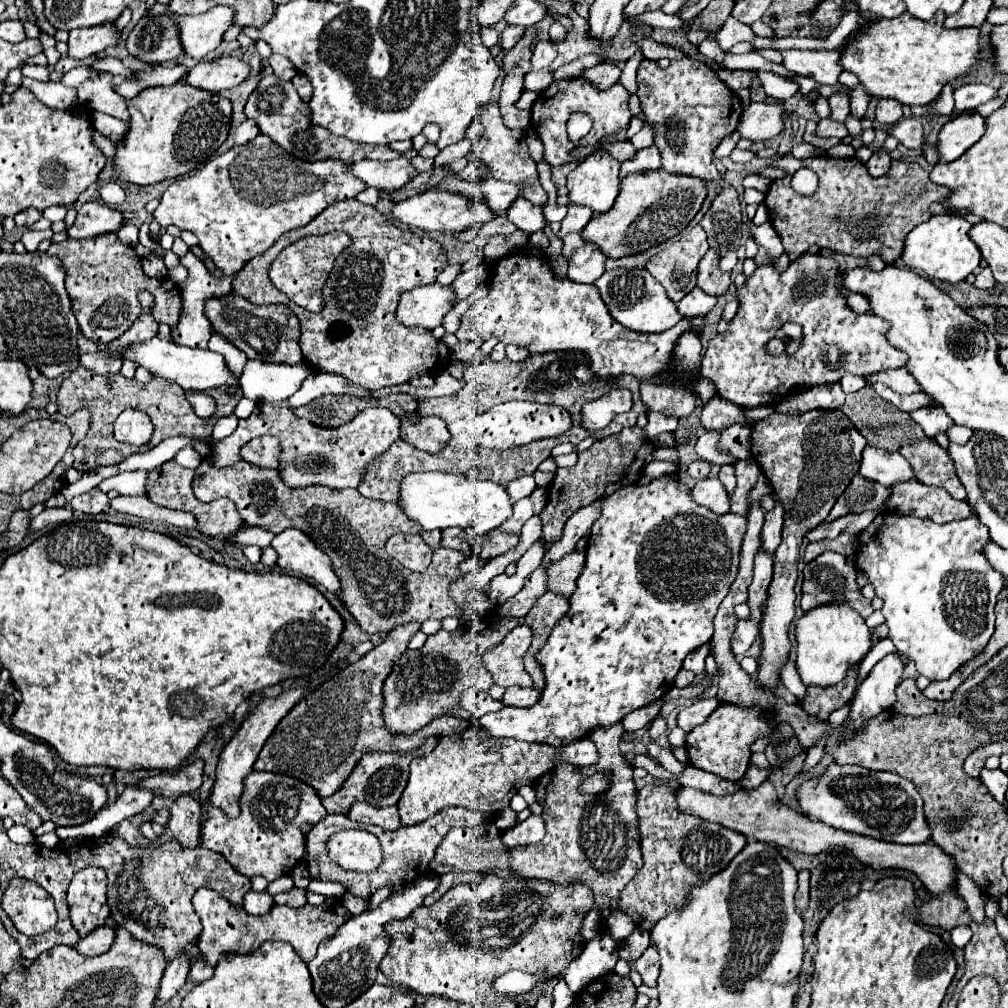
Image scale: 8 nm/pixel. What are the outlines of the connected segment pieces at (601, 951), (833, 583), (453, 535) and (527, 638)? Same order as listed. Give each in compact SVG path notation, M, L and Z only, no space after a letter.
M599 933L585 945L583 953L575 957L565 971L559 973L559 977L563 977L569 989L579 995L591 981L613 971L617 959L617 943L611 937L603 937L603 933Z
M825 551L821 553L817 559L813 559L811 563L805 565L803 569L803 575L805 575L805 581L803 581L803 597L801 597L801 609L803 611L809 611L809 609L815 609L819 605L849 605L851 609L855 609L861 617L869 617L873 613L873 607L871 607L871 599L865 599L861 593L859 593L859 585L855 581L855 567L849 567L845 563L845 557L839 555L839 553L833 553L833 551Z
M445 529L443 531L443 545L449 549L459 549L475 559L493 559L517 545L517 535L507 535L499 529L477 535L471 529Z
M521 625L511 631L503 639L503 643L495 649L491 649L485 657L483 663L493 673L493 681L501 687L531 687L533 681L527 675L523 667L523 655L531 645L531 627Z

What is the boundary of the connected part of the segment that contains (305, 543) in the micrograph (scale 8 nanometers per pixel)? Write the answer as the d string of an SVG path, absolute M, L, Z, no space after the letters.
M285 529L271 541L277 553L277 565L281 569L303 575L333 591L339 597L339 577L333 573L329 557L317 549L317 545L297 529Z

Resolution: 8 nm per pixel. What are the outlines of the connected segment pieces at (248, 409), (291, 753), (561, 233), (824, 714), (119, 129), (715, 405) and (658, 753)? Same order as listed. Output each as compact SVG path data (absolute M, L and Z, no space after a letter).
M243 397L243 399L239 401L237 409L235 409L235 415L237 415L239 419L245 419L245 417L249 417L249 415L253 413L253 409L255 409L255 401L251 401L251 399Z
M405 623L395 627L387 639L377 645L371 653L357 659L355 663L339 669L331 679L319 685L309 697L301 699L277 725L277 731L265 741L263 751L259 753L253 769L255 771L273 771L285 773L291 777L299 777L301 781L313 785L321 797L329 797L335 793L343 781L349 777L359 757L365 753L409 753L419 749L427 737L445 737L466 730L467 720L457 717L437 717L429 723L429 731L425 729L409 735L409 737L393 737L387 733L381 721L383 707L383 681L387 679L393 663L407 649L411 637L421 629L421 623Z
M557 197L559 199L559 203L561 205L569 205L569 213L567 213L567 217L561 221L561 229L557 231L557 233L553 233L555 237L559 237L559 239L563 239L565 235L569 235L569 233L581 233L583 231L583 227L587 225L587 221L593 217L593 211L589 209L589 207L579 207L579 205L571 205L569 201L567 201L567 197Z
M853 669L853 673L849 673L849 677L845 677L845 681L841 681L841 685L833 685L829 689L807 689L807 697L801 703L801 707L807 709L809 715L827 719L831 715L831 711L843 707L853 697L857 671L859 669Z
M91 113L91 121L93 121L93 127L97 131L101 131L105 137L109 137L113 143L121 141L121 137L125 135L125 129L127 129L127 123L117 119L117 117L111 117L111 115L105 115L105 113Z
M719 395L703 407L701 425L703 425L705 431L723 431L723 429L727 429L727 427L731 427L735 423L747 425L743 407L739 407L739 405L731 403L731 401L725 401Z
M653 743L653 749L647 749L649 751L649 755L655 759L655 761L659 761L659 765L663 765L669 773L673 773L673 775L681 775L683 771L685 771L685 763L681 763L681 761L677 761L675 759L675 755L671 753L671 749L663 749L661 745L657 745L657 743Z

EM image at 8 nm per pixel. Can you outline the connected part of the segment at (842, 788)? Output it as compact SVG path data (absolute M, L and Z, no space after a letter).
M831 763L821 775L805 779L799 785L797 801L807 817L857 835L903 845L925 843L931 835L923 815L921 795L917 793L913 781L907 781L897 773Z

